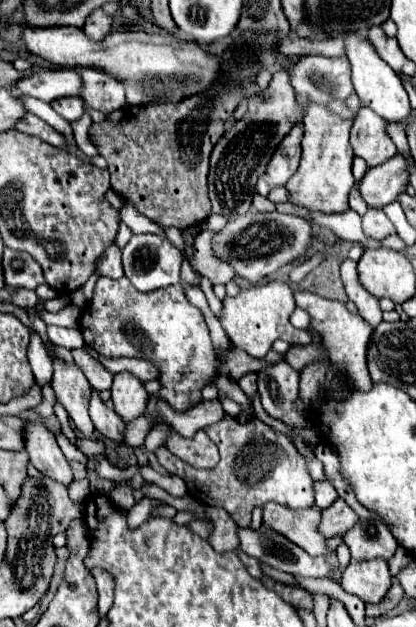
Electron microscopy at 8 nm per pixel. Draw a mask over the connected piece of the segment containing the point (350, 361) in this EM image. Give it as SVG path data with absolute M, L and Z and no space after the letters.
M307 291L295 293L295 301L297 301L297 307L301 307L303 311L309 313L311 327L321 333L323 345L329 351L331 363L343 371L343 375L347 377L347 383L353 385L355 389L369 391L373 383L369 381L365 353L367 353L367 343L369 343L369 337L371 337L373 327L371 325L365 325L365 321L361 321L359 315L349 313L347 307L345 307L345 303L339 303L339 301L323 299L323 297L313 295L313 293L307 293Z

